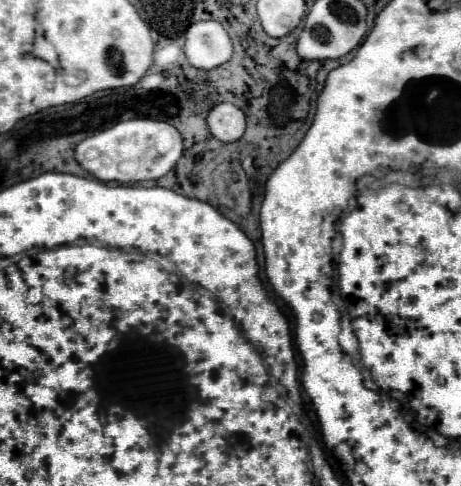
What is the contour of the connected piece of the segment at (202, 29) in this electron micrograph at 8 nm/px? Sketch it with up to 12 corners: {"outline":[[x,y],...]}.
{"outline":[[199,21],[185,35],[197,69],[215,69],[233,55],[217,21]]}

